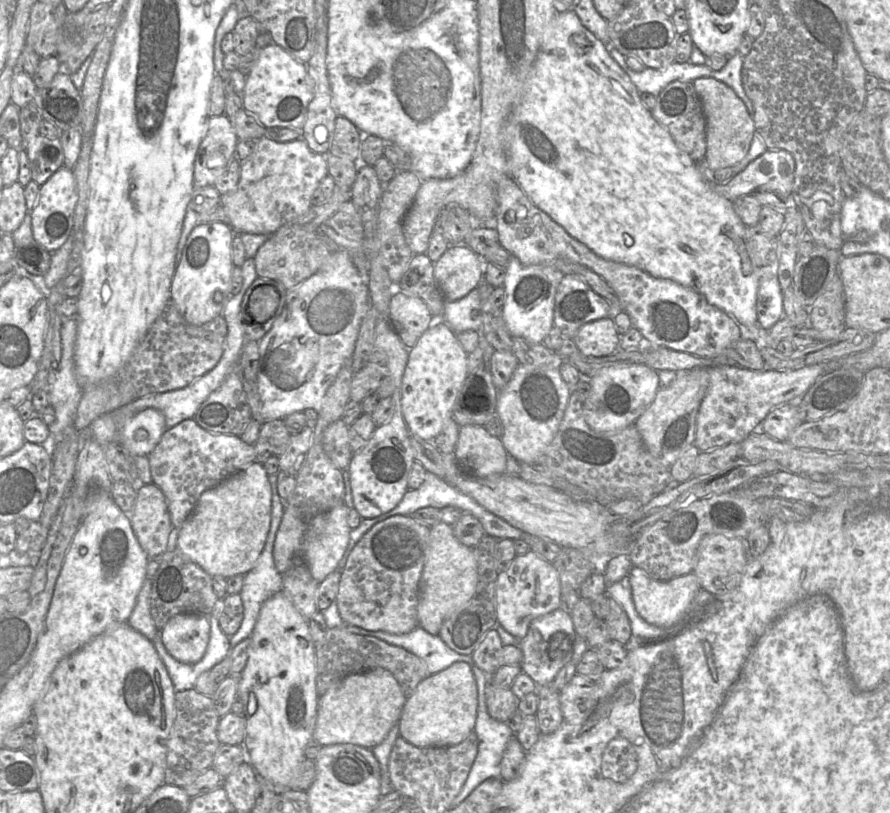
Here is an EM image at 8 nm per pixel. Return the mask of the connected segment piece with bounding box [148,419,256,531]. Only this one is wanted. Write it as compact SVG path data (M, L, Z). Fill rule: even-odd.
M186 419L167 429L148 459L153 484L167 500L173 528L178 531L206 490L243 470L255 458L254 445L245 443L240 436L213 434L201 428L194 419Z

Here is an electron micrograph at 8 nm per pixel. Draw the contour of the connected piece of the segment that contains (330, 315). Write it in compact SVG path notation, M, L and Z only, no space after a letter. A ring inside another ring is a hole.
M340 248L331 252L315 274L287 290L281 315L258 345L257 388L264 421L283 420L293 412L303 412L308 408L319 414L328 388L353 355L362 319L370 307L368 277L369 274L365 277L358 269L352 254Z

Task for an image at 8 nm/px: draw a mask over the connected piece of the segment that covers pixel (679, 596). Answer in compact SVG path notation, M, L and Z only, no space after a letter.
M633 566L628 574L631 593L637 613L649 624L669 628L677 624L689 609L701 585L694 573L669 581L658 581L649 577L642 569Z

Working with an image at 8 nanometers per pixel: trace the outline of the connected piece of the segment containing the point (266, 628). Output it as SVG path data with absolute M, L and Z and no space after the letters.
M284 592L267 599L250 636L248 661L239 678L238 697L244 705L246 721L244 744L255 772L273 783L277 795L288 788L306 759L305 749L313 739L318 713L316 689L316 650L306 620Z

